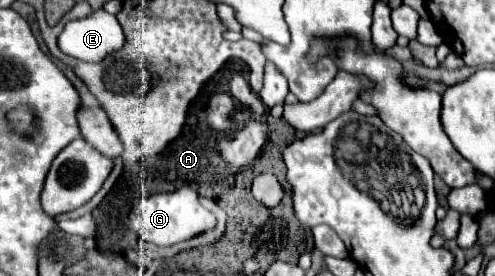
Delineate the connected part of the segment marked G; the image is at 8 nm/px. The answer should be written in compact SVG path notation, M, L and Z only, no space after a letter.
M180 188L174 192L162 192L154 194L146 200L142 200L134 210L132 210L132 230L134 234L144 240L152 242L158 246L172 246L178 242L184 242L188 238L194 238L196 234L214 228L216 218L212 212L208 212L200 202L198 202L198 192L192 188Z

